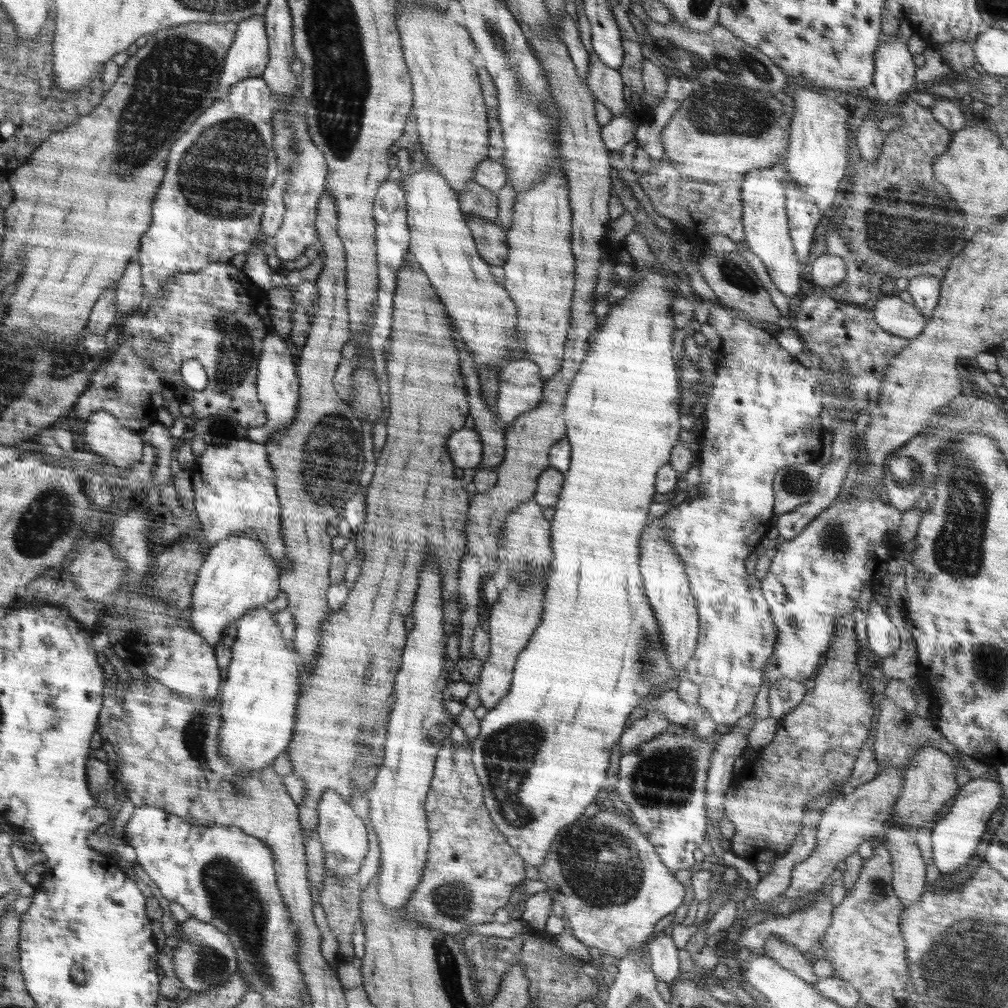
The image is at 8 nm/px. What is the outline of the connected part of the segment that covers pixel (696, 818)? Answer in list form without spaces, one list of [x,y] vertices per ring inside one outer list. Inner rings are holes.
[[[671,728],[634,753],[621,754],[615,795],[631,811],[668,872],[690,870],[695,864],[692,852],[706,840],[709,820],[704,793],[710,760],[720,740],[722,734],[702,738],[695,731]]]

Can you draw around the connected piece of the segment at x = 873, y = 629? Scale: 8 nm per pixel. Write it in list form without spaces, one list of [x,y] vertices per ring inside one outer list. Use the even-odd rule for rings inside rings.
[[[872,600],[865,615],[867,616],[868,646],[871,652],[882,658],[896,652],[901,643],[899,630],[890,621],[884,606]]]

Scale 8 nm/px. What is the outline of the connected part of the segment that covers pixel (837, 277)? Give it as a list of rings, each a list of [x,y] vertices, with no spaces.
[[[827,253],[814,260],[814,263],[807,269],[806,277],[813,284],[821,287],[838,286],[846,277],[846,266],[847,261],[845,259]]]

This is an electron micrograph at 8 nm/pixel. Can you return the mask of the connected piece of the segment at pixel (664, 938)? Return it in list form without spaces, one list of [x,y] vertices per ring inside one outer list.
[[[664,932],[655,934],[645,946],[645,953],[657,980],[666,982],[669,986],[680,975],[678,951],[671,935]]]

